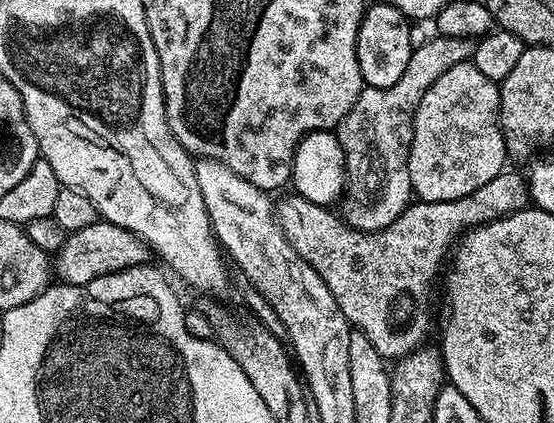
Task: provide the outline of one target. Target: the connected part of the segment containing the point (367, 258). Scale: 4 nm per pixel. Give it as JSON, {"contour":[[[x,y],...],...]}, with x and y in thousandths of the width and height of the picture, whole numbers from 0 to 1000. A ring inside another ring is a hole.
{"contour":[[[908,402],[895,411],[888,430],[874,430],[866,449],[852,449],[852,459],[838,459],[838,468],[809,478],[742,478],[718,508],[715,525],[682,548],[644,548],[616,508],[603,504],[601,511],[590,485],[556,478],[536,459],[523,459],[511,482],[502,482],[498,508],[523,579],[542,600],[542,610],[549,610],[549,619],[556,619],[556,629],[563,629],[563,638],[570,638],[570,648],[578,648],[592,686],[599,686],[599,704],[606,704],[606,723],[614,723],[634,778],[657,787],[664,809],[671,809],[671,818],[699,853],[717,856],[760,816],[755,811],[767,799],[776,775],[776,688],[783,681],[791,631],[798,612],[801,624],[821,567],[839,544],[937,501],[958,480],[944,409],[940,416],[935,407],[921,404]]]}

